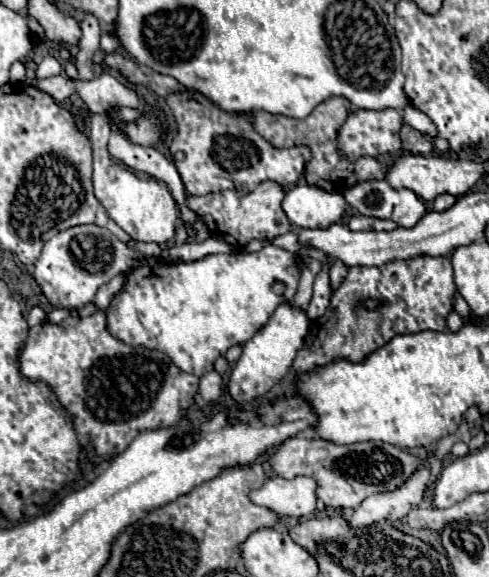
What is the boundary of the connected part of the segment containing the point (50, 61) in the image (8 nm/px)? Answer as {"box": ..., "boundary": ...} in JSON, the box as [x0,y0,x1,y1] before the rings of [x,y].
{"box":[34,56,62,80],"boundary":[[[46,56],[46,58],[44,58],[44,60],[38,64],[34,78],[36,78],[36,80],[42,80],[42,78],[58,76],[58,74],[60,74],[60,70],[62,70],[60,62],[58,62],[54,56]]]}

